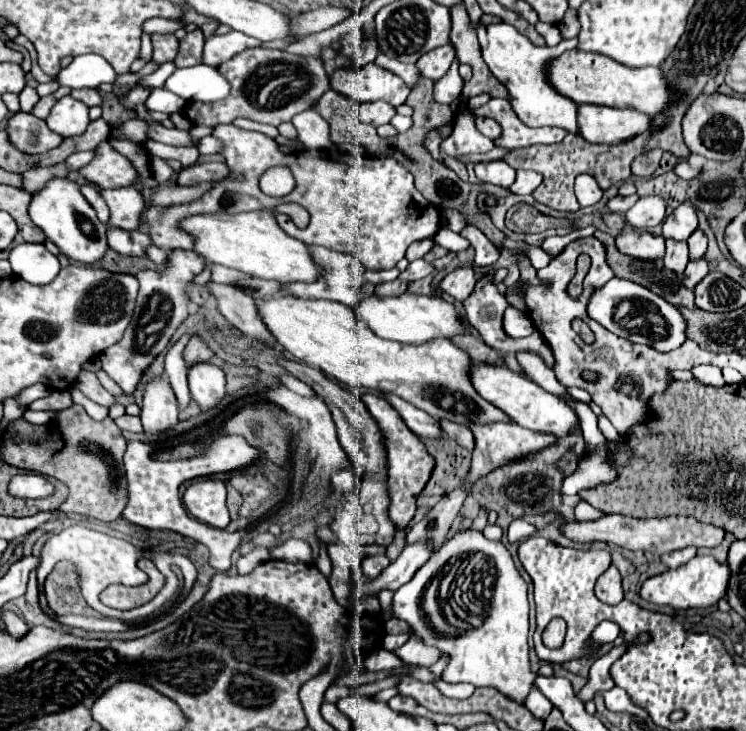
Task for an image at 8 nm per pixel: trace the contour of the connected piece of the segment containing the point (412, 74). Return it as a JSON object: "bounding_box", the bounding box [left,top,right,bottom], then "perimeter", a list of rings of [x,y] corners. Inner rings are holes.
{"bounding_box":[374,52,418,88],"perimeter":[[[382,52],[376,56],[374,64],[382,66],[382,68],[386,68],[386,70],[390,70],[390,72],[394,72],[396,76],[400,76],[400,78],[406,82],[408,88],[414,88],[416,82],[418,82],[418,68],[416,68],[416,64],[402,64],[402,62],[398,62],[398,60],[388,58],[388,56],[382,54]]]}

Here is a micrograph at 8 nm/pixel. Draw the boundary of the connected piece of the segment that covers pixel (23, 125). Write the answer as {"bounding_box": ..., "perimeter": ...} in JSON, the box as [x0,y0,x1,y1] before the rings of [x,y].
{"bounding_box":[8,112,62,154],"perimeter":[[[16,112],[8,120],[8,136],[18,150],[26,154],[42,154],[62,142],[62,136],[50,132],[46,120],[36,118],[30,112]]]}

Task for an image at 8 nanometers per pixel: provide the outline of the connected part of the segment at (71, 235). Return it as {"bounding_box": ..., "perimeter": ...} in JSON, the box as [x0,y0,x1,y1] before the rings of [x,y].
{"bounding_box":[28,178,106,264],"perimeter":[[[52,178],[46,182],[44,188],[40,188],[36,194],[32,194],[32,202],[28,208],[28,214],[32,222],[42,228],[48,240],[52,240],[62,254],[68,258],[80,262],[80,264],[94,264],[102,258],[106,252],[106,226],[98,220],[94,208],[86,202],[86,198],[80,192],[80,186],[72,182],[70,178]]]}

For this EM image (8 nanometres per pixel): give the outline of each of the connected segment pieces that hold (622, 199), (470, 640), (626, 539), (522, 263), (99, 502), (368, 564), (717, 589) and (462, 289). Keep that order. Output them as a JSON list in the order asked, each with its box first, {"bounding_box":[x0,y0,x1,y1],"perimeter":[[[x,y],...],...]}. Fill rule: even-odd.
[{"bounding_box":[606,194,638,214],"perimeter":[[[632,194],[632,196],[614,196],[612,200],[608,200],[606,208],[608,208],[610,212],[624,214],[628,208],[632,208],[632,206],[636,204],[636,200],[638,200],[638,196],[636,196],[636,194]]]},{"bounding_box":[392,528,534,702],"perimeter":[[[464,528],[448,538],[438,552],[414,574],[406,586],[398,588],[392,602],[394,618],[406,620],[414,632],[426,642],[442,652],[450,654],[450,664],[442,674],[446,682],[470,682],[474,686],[492,686],[502,694],[524,702],[526,694],[534,684],[534,674],[528,662],[528,598],[526,582],[518,574],[510,552],[502,542],[488,540],[482,532]],[[434,588],[436,600],[456,600],[468,612],[470,624],[480,624],[468,628],[460,636],[448,636],[436,632],[428,618],[422,616],[420,606],[424,594]]]},{"bounding_box":[562,514,724,554],"perimeter":[[[608,514],[594,522],[566,522],[562,534],[574,542],[606,542],[616,544],[626,550],[644,550],[652,554],[664,554],[672,550],[682,550],[686,546],[696,548],[716,548],[724,540],[724,530],[712,524],[696,522],[694,518],[686,516],[666,516],[666,518],[648,518],[638,520],[632,516],[622,514]]]},{"bounding_box":[518,258,538,284],"perimeter":[[[518,258],[518,266],[520,266],[520,274],[522,274],[520,280],[524,280],[524,282],[528,282],[528,284],[538,284],[536,268],[530,264],[528,258]]]},{"bounding_box":[2,404,126,522],"perimeter":[[[74,404],[62,412],[56,414],[56,418],[48,424],[50,430],[50,438],[46,442],[42,442],[42,446],[34,446],[34,444],[26,444],[26,442],[8,442],[6,446],[2,446],[2,458],[6,458],[6,462],[10,466],[16,468],[24,468],[24,470],[32,470],[44,476],[54,476],[60,482],[64,482],[70,488],[68,500],[60,506],[60,510],[64,514],[84,514],[84,516],[92,516],[98,518],[102,522],[112,522],[116,518],[122,516],[122,506],[126,506],[126,490],[122,490],[122,478],[124,478],[124,470],[122,470],[122,454],[126,452],[126,440],[120,432],[120,428],[114,424],[114,420],[110,416],[106,416],[104,420],[92,420],[86,410],[80,404]]]},{"bounding_box":[362,554,390,578],"perimeter":[[[384,554],[370,556],[370,558],[364,558],[362,570],[364,570],[364,574],[370,574],[370,578],[376,578],[378,574],[382,574],[382,568],[386,568],[389,564],[390,561]]]},{"bounding_box":[640,556,730,610],"perimeter":[[[694,556],[690,562],[676,570],[666,570],[658,576],[648,578],[642,584],[640,596],[656,606],[670,606],[674,610],[688,610],[688,608],[710,608],[716,606],[718,600],[726,596],[730,580],[728,564],[716,562],[712,556]]]},{"bounding_box":[440,268,476,302],"perimeter":[[[458,268],[442,280],[440,288],[444,292],[448,292],[454,300],[464,302],[474,292],[474,284],[476,284],[474,270],[472,268]]]}]

